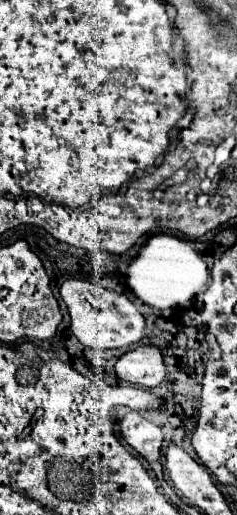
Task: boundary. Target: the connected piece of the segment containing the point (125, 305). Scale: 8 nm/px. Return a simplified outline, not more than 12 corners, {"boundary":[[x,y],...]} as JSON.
{"boundary":[[83,279],[59,289],[71,331],[91,349],[139,343],[145,319]]}

